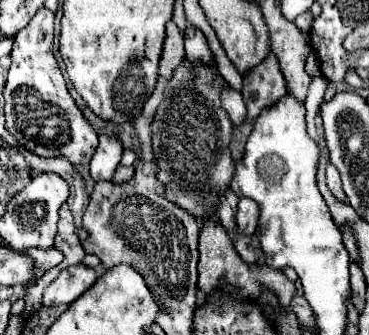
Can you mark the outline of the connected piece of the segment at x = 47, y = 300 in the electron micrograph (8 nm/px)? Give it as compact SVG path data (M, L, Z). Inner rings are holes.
M72 265L60 271L60 275L44 289L42 305L54 307L54 305L70 305L74 299L78 299L86 289L92 287L96 281L96 271L86 265Z

